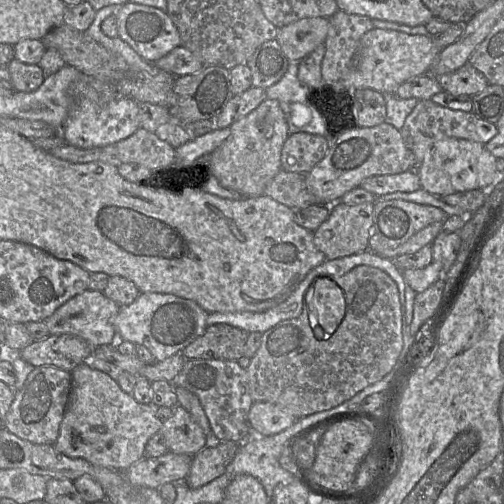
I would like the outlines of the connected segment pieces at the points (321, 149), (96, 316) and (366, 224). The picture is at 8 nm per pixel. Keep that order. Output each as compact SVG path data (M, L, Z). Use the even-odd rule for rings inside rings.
M289 134L281 150L282 169L306 174L326 155L330 139L318 134Z
M86 289L82 293L70 298L44 321L50 335L72 334L84 339L93 348L104 345L115 345L117 332L115 319L120 306L109 299L101 291Z
M337 201L330 206L330 214L314 232L313 242L326 260L342 258L369 249L369 237L373 224L374 203L347 205Z

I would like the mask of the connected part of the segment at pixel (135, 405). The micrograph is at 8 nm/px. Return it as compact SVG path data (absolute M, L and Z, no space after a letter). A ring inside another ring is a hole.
M89 361L76 366L71 371L71 377L68 405L60 424L59 436L53 444L55 450L70 458L82 458L91 464L116 471L124 471L145 457L146 443L160 432L163 425L155 407L137 402L109 375L94 369Z

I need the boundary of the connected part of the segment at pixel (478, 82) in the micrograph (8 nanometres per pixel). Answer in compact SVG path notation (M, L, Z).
M469 62L454 72L436 78L443 91L452 95L470 97L482 92L489 85L485 76Z

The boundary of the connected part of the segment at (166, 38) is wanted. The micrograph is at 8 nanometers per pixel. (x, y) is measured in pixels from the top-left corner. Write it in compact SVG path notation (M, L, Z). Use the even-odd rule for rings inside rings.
M127 2L118 10L117 16L118 36L147 62L155 63L176 47L181 46L179 31L165 11Z

